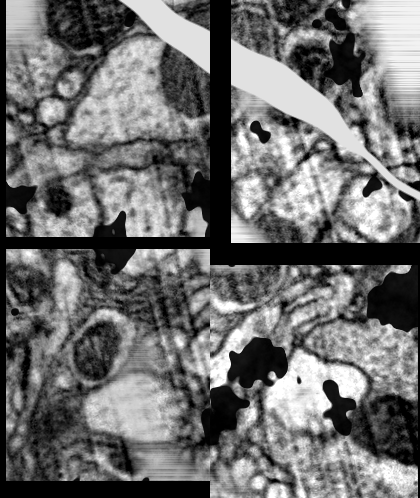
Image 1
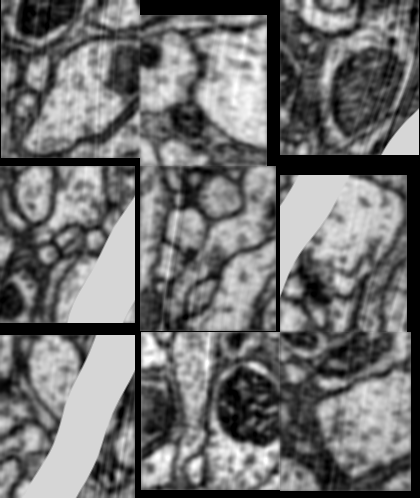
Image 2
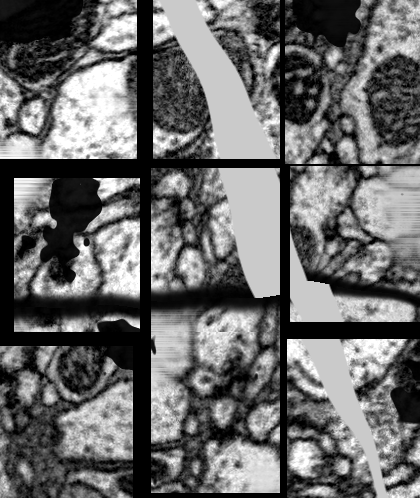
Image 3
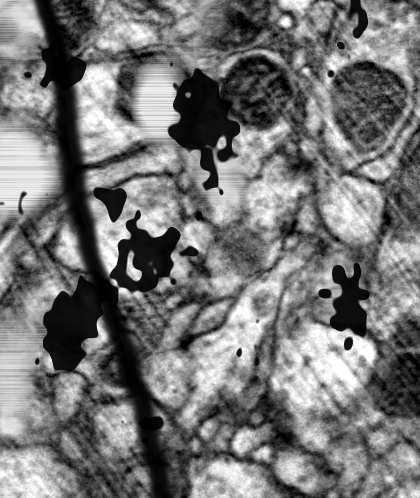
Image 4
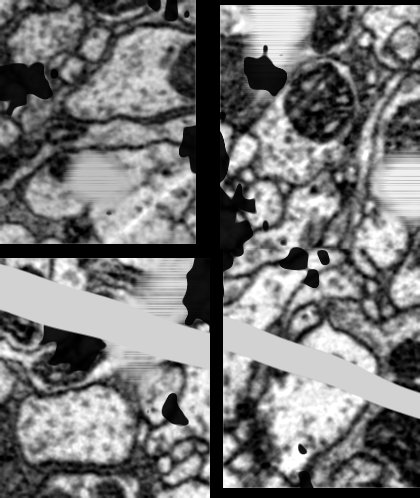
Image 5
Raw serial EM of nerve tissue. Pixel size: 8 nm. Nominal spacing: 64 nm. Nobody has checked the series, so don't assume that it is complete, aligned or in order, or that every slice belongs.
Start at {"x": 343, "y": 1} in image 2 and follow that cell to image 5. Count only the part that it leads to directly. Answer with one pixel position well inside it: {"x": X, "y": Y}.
{"x": 405, "y": 43}

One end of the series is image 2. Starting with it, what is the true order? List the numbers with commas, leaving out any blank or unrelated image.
2, 5, 4, 3, 1

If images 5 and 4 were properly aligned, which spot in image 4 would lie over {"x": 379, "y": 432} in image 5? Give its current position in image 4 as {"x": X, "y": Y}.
{"x": 399, "y": 390}

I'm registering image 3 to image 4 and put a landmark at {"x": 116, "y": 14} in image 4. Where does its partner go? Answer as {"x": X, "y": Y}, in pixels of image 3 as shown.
{"x": 122, "y": 15}

